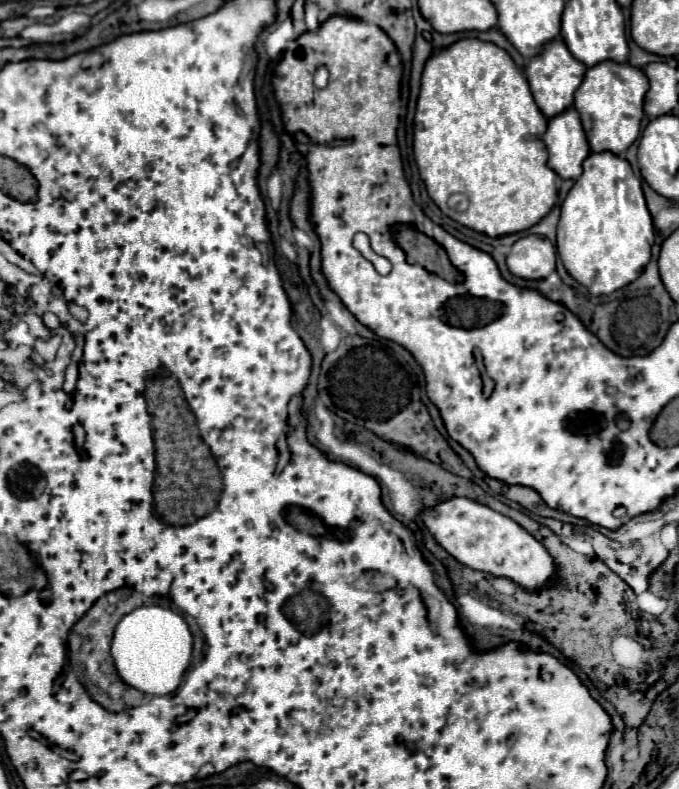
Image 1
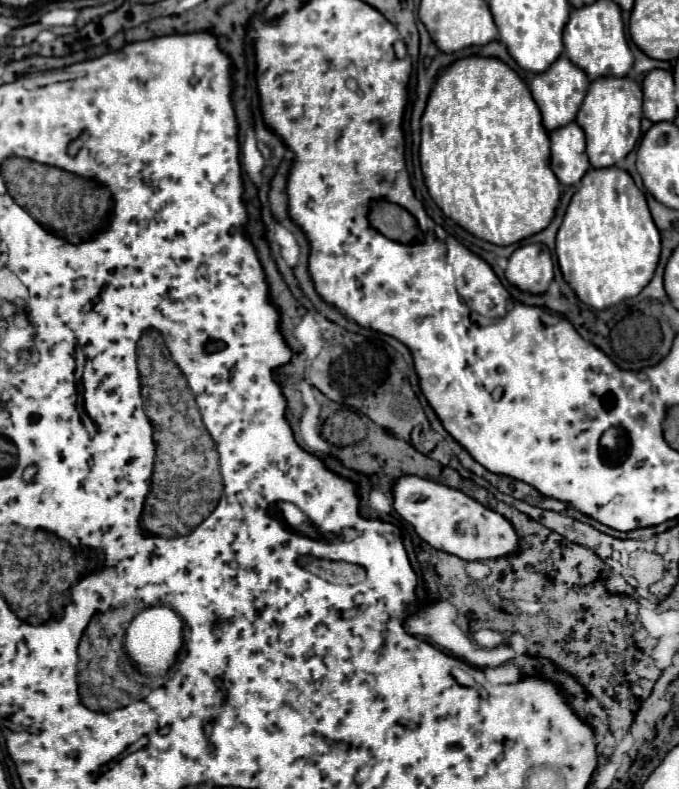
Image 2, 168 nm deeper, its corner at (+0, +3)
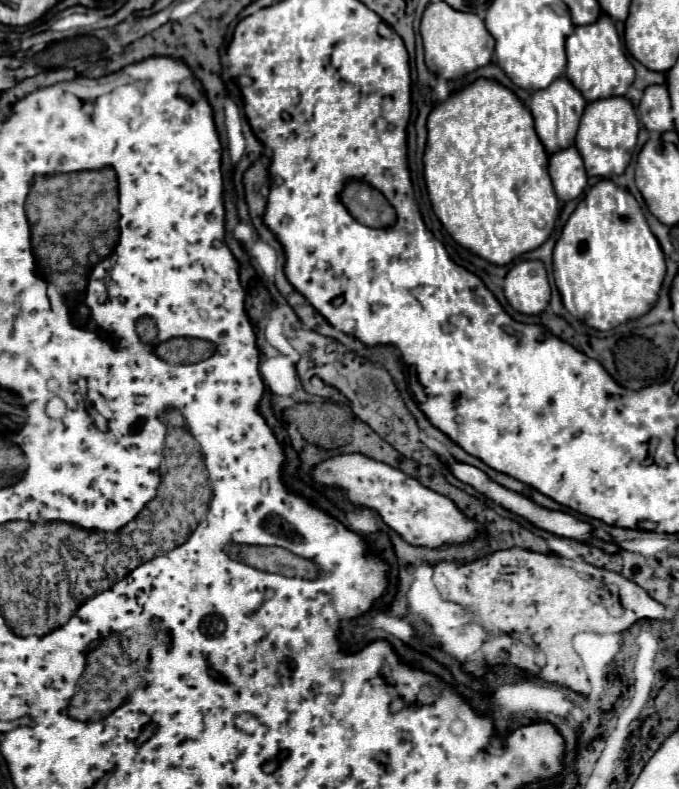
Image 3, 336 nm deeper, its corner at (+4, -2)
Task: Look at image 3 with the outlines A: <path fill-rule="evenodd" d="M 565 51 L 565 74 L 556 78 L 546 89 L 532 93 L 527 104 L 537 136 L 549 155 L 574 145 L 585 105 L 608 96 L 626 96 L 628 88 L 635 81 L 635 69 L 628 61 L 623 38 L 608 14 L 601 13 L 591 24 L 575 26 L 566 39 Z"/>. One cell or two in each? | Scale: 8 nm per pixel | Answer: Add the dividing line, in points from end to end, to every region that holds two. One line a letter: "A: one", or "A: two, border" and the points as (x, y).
A: two, border (564, 74), (576, 89), (587, 103)

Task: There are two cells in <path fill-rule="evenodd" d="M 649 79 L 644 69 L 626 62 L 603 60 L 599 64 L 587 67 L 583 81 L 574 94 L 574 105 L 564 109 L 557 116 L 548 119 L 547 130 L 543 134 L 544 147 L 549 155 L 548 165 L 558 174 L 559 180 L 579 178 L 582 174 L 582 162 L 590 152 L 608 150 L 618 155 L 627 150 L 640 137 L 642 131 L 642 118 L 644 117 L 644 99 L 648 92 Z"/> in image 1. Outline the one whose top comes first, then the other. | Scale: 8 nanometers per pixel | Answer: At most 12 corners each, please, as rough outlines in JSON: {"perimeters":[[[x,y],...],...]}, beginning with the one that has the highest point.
{"perimeters":[[[629,61],[587,67],[575,91],[592,152],[640,137],[649,79]],[[574,105],[548,119],[543,142],[559,180],[592,150]]]}

